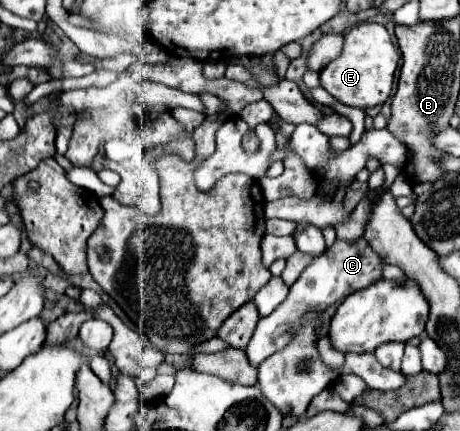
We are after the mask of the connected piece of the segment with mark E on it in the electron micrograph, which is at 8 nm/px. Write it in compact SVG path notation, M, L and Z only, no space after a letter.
M359 23L345 33L341 55L321 71L321 85L339 101L375 101L375 105L381 105L391 95L397 63L399 53L387 29L379 23Z

